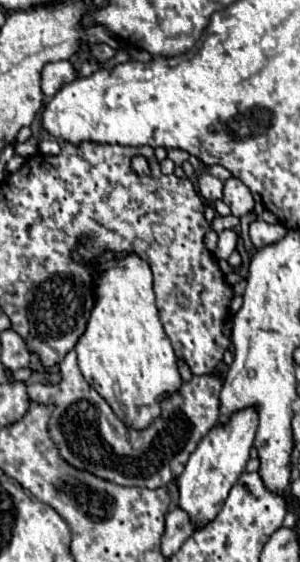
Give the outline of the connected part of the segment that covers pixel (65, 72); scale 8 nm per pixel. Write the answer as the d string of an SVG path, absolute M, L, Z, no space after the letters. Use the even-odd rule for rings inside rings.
M55 61L55 63L47 63L43 69L43 83L41 89L45 93L45 97L53 97L63 83L69 83L73 79L77 79L77 71L73 69L73 65L69 61Z

